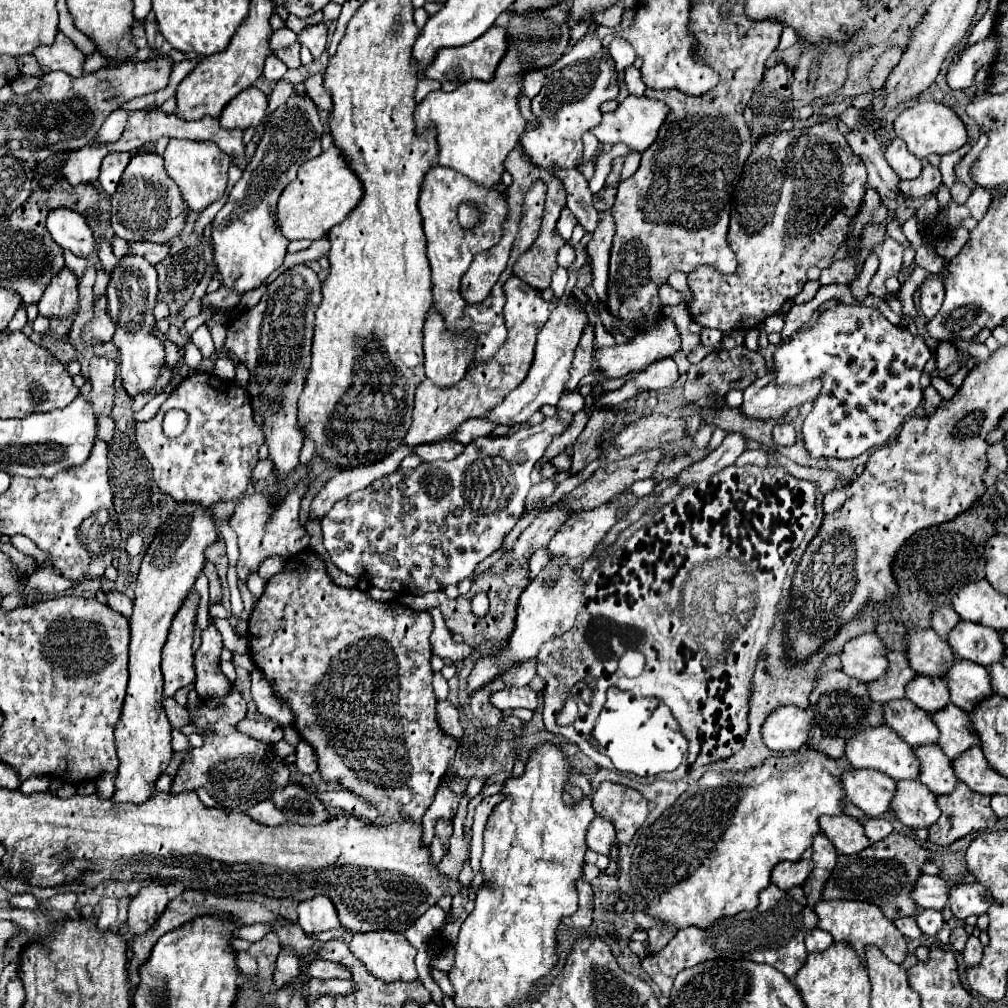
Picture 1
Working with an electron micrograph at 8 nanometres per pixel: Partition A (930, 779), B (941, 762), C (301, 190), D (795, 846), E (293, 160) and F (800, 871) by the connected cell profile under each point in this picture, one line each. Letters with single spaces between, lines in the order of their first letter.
A B
C
D
E
F

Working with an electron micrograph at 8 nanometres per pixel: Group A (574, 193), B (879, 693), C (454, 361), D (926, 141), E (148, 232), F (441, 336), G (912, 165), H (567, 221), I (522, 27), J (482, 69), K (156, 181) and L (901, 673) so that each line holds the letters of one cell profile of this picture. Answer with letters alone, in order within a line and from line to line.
A
B L
C F
D
E K
G
H
I
J

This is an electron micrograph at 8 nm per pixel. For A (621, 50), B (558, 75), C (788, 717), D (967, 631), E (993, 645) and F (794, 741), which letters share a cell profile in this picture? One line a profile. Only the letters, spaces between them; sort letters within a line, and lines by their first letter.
A
B
C F
D E

